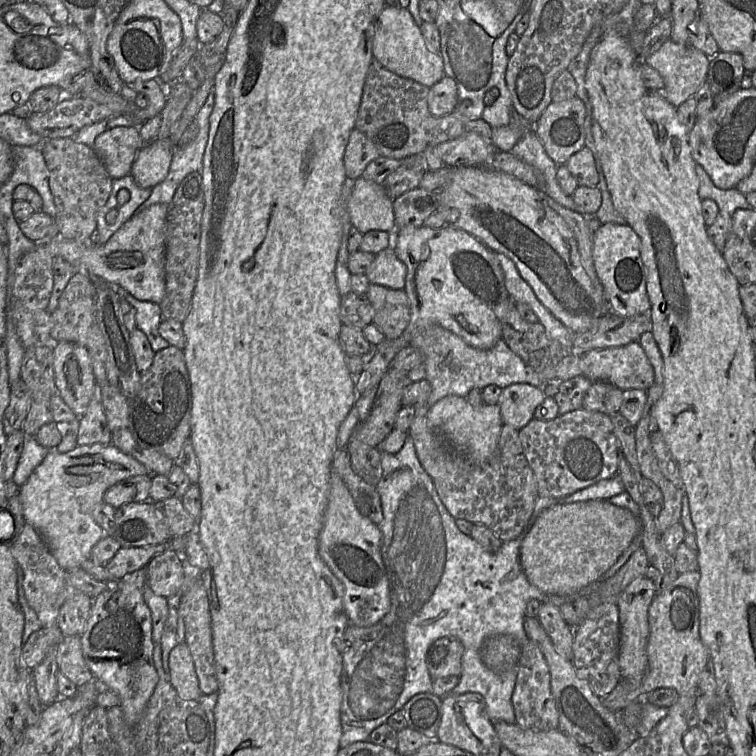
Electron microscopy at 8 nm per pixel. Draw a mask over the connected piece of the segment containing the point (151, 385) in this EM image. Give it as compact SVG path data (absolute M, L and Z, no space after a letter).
M170 345L156 352L151 367L141 374L140 382L137 394L128 399L128 428L140 447L159 451L176 461L184 442L190 437L192 406L191 383L183 350Z

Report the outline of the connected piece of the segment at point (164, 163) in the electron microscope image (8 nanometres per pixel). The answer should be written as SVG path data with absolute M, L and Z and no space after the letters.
M170 138L156 139L150 145L141 147L136 154L130 171L130 175L137 185L152 189L162 182L168 174L175 149Z

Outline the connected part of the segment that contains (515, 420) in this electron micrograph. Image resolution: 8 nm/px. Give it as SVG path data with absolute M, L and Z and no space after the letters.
M528 383L503 388L498 402L503 423L520 430L534 418L535 409L545 397L542 388Z

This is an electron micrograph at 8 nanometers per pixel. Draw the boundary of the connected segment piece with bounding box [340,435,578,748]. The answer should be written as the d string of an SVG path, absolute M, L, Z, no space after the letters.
M408 435L405 444L402 449L395 453L390 454L383 450L380 450L381 454L381 463L382 463L382 477L376 487L381 500L382 511L383 511L383 520L378 525L381 534L382 534L382 560L388 575L389 579L389 588L390 588L390 599L391 607L389 612L376 624L369 627L358 627L353 624L349 624L352 635L353 635L353 644L352 646L342 654L342 675L341 675L341 688L342 688L342 703L340 709L340 719L342 725L342 736L340 738L340 746L346 747L352 743L359 741L367 741L373 730L375 730L380 725L386 723L387 719L396 711L403 708L403 706L415 695L420 693L431 693L432 691L432 678L428 671L426 664L426 655L430 646L438 639L455 636L463 644L464 652L462 657L462 668L459 675L459 683L457 686L450 691L448 694L459 695L465 693L477 693L481 695L484 699L487 715L492 722L495 724L500 721L504 721L508 724L515 724L515 714L512 705L512 694L514 691L516 678L517 678L517 667L514 667L508 671L502 673L495 673L490 670L481 660L480 657L480 648L483 641L494 635L507 634L511 635L518 640L522 645L528 639L525 630L524 630L524 621L525 621L525 609L527 602L532 599L537 599L544 601L545 603L552 603L555 605L564 604L566 602L572 602L576 596L559 596L545 594L540 591L537 587L532 585L527 577L525 576L521 564L520 564L520 545L524 537L528 532L521 532L521 534L510 541L503 542L499 550L495 553L491 553L484 549L478 542L476 542L470 536L462 533L455 523L455 518L449 514L443 503L441 502L437 490L435 488L434 482L429 474L425 471L421 465L414 446L413 438Z

